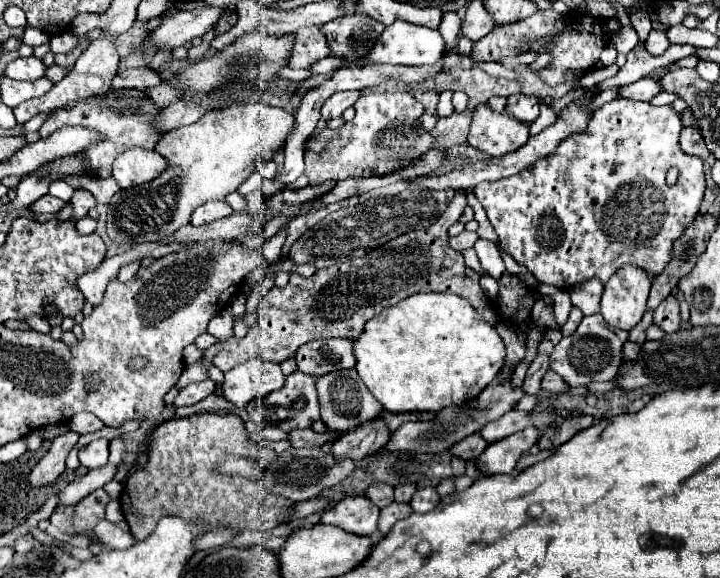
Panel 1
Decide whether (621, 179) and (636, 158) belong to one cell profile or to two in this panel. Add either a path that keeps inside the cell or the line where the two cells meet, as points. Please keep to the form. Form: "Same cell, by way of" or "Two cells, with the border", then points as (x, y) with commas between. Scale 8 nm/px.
Same cell, by way of (629, 167)

